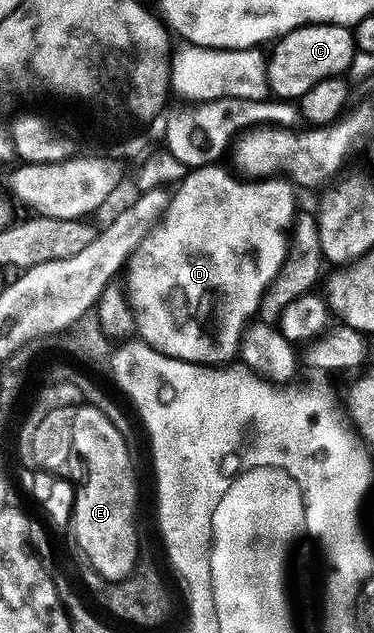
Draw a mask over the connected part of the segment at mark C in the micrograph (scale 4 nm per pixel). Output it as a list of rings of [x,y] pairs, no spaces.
[[[303,25],[279,38],[271,49],[266,57],[268,87],[280,99],[299,99],[314,83],[347,74],[357,51],[353,30],[346,25]]]

